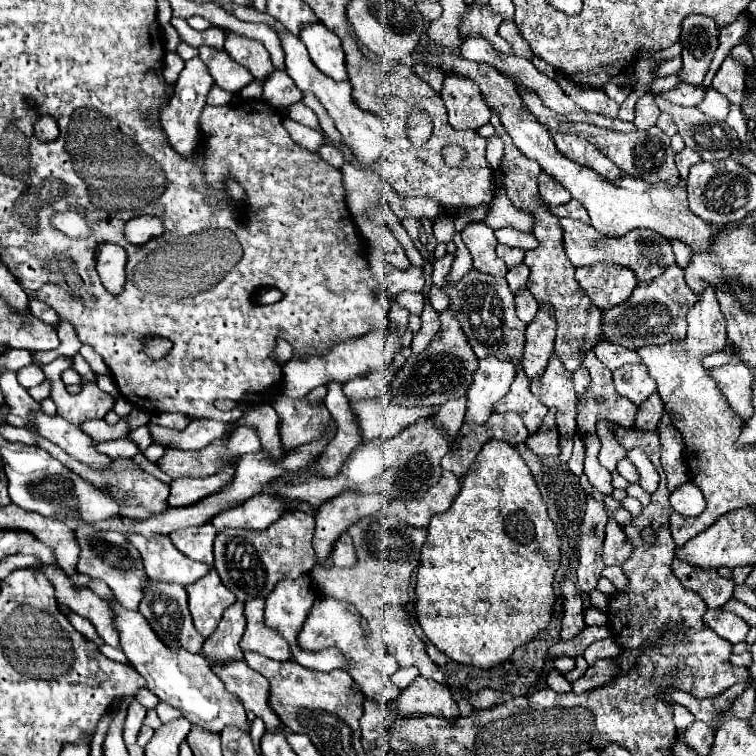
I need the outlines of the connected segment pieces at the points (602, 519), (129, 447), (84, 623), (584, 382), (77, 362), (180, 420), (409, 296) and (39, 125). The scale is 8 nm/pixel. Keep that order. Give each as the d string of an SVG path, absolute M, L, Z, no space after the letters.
M591 495L587 497L587 511L585 511L585 527L593 525L595 533L599 533L601 527L607 527L607 509L601 501L595 501Z
M123 437L123 439L113 439L113 441L95 441L93 439L93 445L95 445L95 449L101 453L105 453L105 455L109 455L109 457L115 457L115 455L129 455L129 457L135 457L137 455L137 445L133 445L133 441L129 441L127 437Z
M69 611L69 613L67 613L67 619L75 625L75 629L77 629L85 639L89 639L89 641L93 641L93 643L95 643L95 639L97 639L97 645L101 645L101 643L103 643L103 641L101 641L101 637L97 635L97 631L95 631L93 623L91 623L91 621L87 621L85 617L81 617L81 615L77 615L77 613Z
M581 367L581 369L577 369L573 373L573 377L575 377L575 391L577 391L577 395L583 395L585 387L589 385L589 371L585 367Z
M79 353L73 357L73 367L75 367L77 373L81 373L81 375L85 375L85 377L91 377L91 381L95 381L95 373L91 371L89 363L87 363Z
M161 413L161 415L153 415L151 423L171 427L171 429L185 429L189 425L189 417L179 413Z
M403 291L397 295L397 303L401 307L405 307L407 311L415 313L415 315L421 315L423 311L423 305L425 305L425 297L421 293L409 293L409 291Z
M41 117L35 123L35 133L41 137L41 141L51 141L57 137L57 123L51 121L51 117Z

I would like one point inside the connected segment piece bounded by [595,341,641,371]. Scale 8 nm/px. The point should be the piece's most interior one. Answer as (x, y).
(611, 356)

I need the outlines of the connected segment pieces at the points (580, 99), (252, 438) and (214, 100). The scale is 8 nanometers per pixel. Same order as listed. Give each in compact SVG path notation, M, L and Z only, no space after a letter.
M561 77L559 85L581 109L591 113L601 113L605 117L617 117L619 105L613 99L609 99L601 89L585 89L565 77Z
M243 425L229 439L229 449L231 449L229 453L237 453L237 457L241 457L241 453L253 453L253 451L257 451L259 445L261 445L261 441L259 441L257 429Z
M213 85L213 89L207 95L207 105L227 105L231 99L233 95L229 91L223 91L217 85Z

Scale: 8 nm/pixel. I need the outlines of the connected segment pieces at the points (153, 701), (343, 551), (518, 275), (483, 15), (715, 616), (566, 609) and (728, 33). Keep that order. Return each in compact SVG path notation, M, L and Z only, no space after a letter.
M141 689L141 693L137 693L137 697L135 697L145 709L155 709L155 705L159 703L159 699L149 691L149 689Z
M341 533L339 539L333 543L333 551L331 551L331 561L337 567L349 567L355 561L355 549L353 549L353 541L347 533Z
M519 263L519 265L515 265L515 267L509 269L509 273L507 273L505 279L507 279L511 291L515 293L517 289L521 289L527 283L527 277L529 277L529 267L525 263Z
M473 5L473 7L469 7L469 11L465 15L465 21L461 23L461 35L463 37L465 35L485 37L485 39L489 39L489 43L500 53L513 55L511 45L497 33L499 25L501 25L501 17L493 15L489 7L481 9L479 5Z
M707 609L707 613L703 615L703 621L717 631L719 637L731 641L731 643L739 643L745 641L749 625L745 623L745 619L741 619L739 615L725 611L725 609Z
M569 579L561 581L561 595L563 595L563 615L561 615L561 639L573 639L583 627L583 599L577 591L575 583Z
M743 11L731 25L727 25L725 29L721 29L719 47L717 47L715 57L713 57L713 61L711 61L711 67L709 67L709 71L707 71L707 75L705 75L705 85L711 85L711 79L713 79L713 75L717 73L719 65L723 63L723 59L727 57L727 53L729 53L735 45L739 45L739 43L743 41L743 37L745 37L745 33L747 33L747 29L749 29L749 19L751 19L749 13Z

